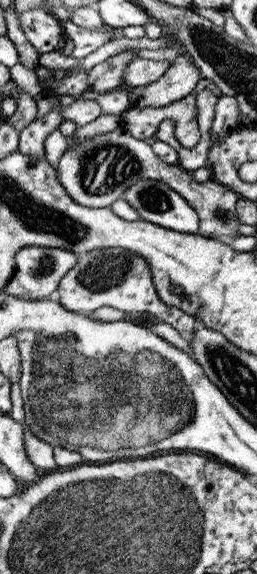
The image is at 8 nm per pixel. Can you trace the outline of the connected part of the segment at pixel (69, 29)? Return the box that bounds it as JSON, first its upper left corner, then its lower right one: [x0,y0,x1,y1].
[57,18,115,60]

